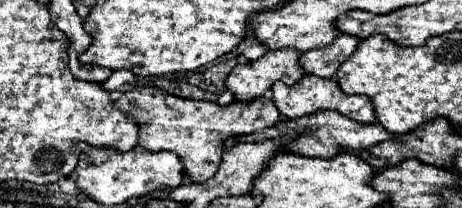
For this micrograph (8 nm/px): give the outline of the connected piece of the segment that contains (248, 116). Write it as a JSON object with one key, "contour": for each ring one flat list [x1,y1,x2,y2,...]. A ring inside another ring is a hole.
{"contour":[[134,87,132,91,116,99,114,107,122,109,122,113,128,113,138,123,138,131,140,131,138,147,146,151,176,153,184,165,184,173,194,183,202,183,214,177,222,159,222,143,228,137,252,133,258,129,268,129,280,121,280,113,272,103,272,99,268,97,258,97,250,103,234,101,222,107,210,101,180,99,156,87]]}

